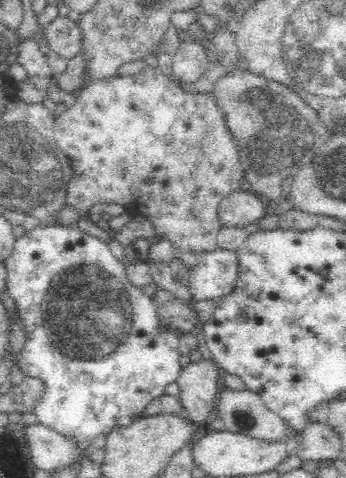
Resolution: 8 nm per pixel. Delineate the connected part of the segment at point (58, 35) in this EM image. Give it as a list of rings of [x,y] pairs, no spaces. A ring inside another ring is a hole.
[[[61,16],[55,18],[45,29],[46,42],[49,44],[50,51],[67,60],[81,52],[82,35],[78,23]]]

